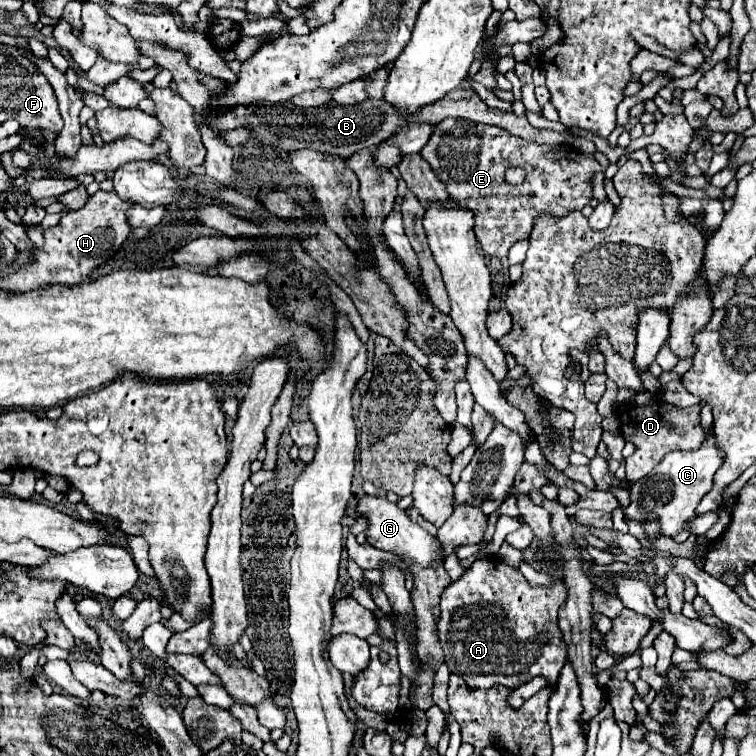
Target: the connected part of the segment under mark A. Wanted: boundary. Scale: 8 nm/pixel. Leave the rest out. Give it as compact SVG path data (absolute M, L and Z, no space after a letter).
M485 556L471 564L465 574L451 582L443 594L441 594L441 614L437 622L437 636L445 652L445 664L453 674L459 674L467 686L487 690L495 684L517 688L525 682L529 682L535 676L543 676L549 686L553 688L553 682L557 682L557 674L561 672L561 666L567 662L567 648L563 642L563 634L557 626L557 610L565 602L565 586L561 582L551 586L529 586L527 578L505 564L497 556Z

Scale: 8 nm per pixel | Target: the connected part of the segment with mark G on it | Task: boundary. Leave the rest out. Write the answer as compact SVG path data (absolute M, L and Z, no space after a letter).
M367 494L361 496L357 506L355 506L355 512L357 512L357 516L367 518L369 526L365 530L365 536L367 536L367 542L373 548L393 552L393 554L399 554L399 556L411 556L421 566L431 566L433 558L439 558L439 560L443 558L443 550L441 550L437 538L431 538L429 534L425 534L425 530L419 524L415 524L407 516L407 512L397 508L397 504L389 502L385 496L383 498L367 496Z

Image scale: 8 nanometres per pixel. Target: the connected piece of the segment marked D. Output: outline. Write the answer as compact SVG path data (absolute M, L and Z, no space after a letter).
M655 402L649 406L617 406L615 414L619 418L619 430L627 442L635 444L635 452L625 458L625 472L629 482L637 482L643 476L647 476L659 460L673 450L697 450L705 438L703 428L701 428L701 416L699 416L701 406L689 406L689 408L679 408L667 402Z

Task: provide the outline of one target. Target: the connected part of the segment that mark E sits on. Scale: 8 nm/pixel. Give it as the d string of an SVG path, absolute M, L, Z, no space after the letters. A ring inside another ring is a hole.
M447 118L445 122L437 124L429 142L423 146L421 156L431 164L437 178L445 184L449 198L457 202L459 206L465 206L473 210L475 214L475 236L487 256L495 256L499 260L507 258L509 248L519 242L527 240L533 230L533 220L539 214L549 214L555 218L561 218L573 210L581 210L589 204L593 196L591 178L597 172L605 172L605 168L593 158L571 144L537 144L537 142L521 142L521 138L509 134L507 130L501 130L497 126L477 124L469 122L465 118ZM511 166L519 166L527 170L527 178L523 184L513 186L505 182L505 170Z

